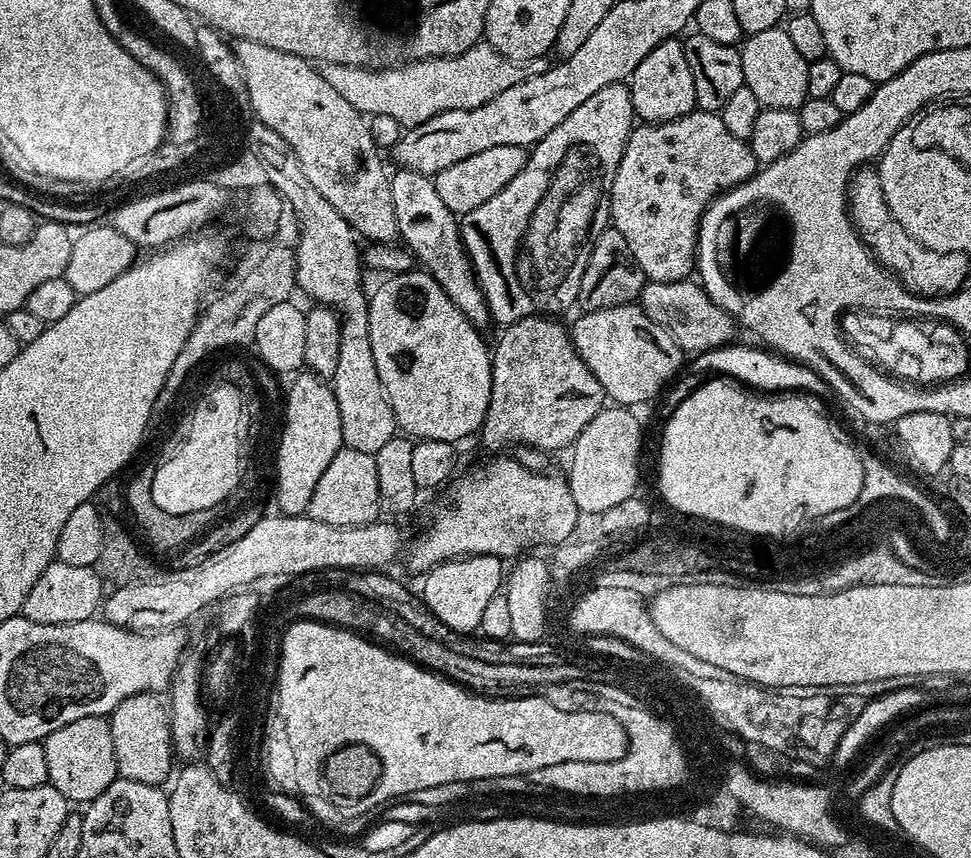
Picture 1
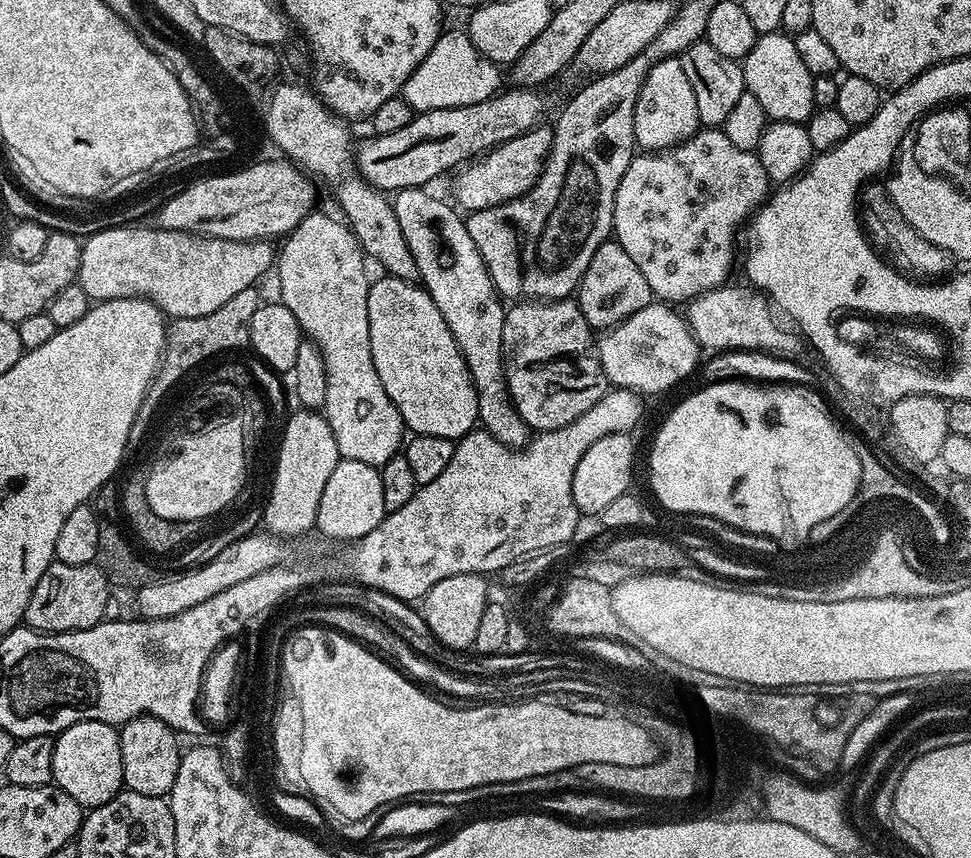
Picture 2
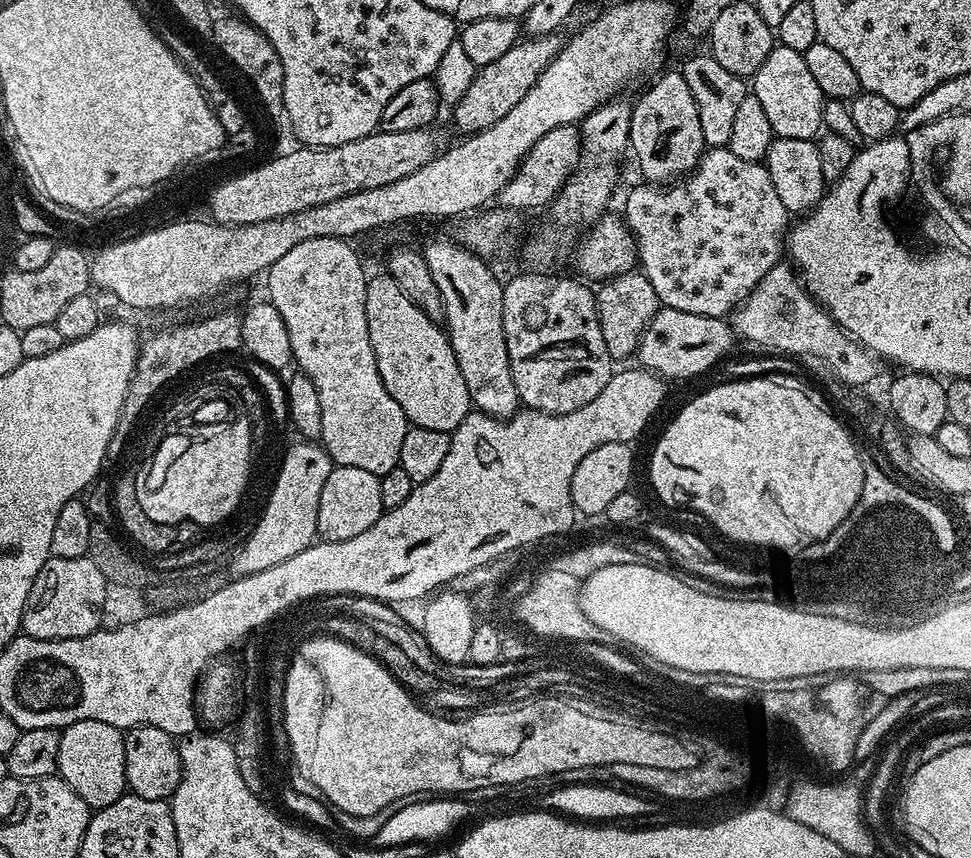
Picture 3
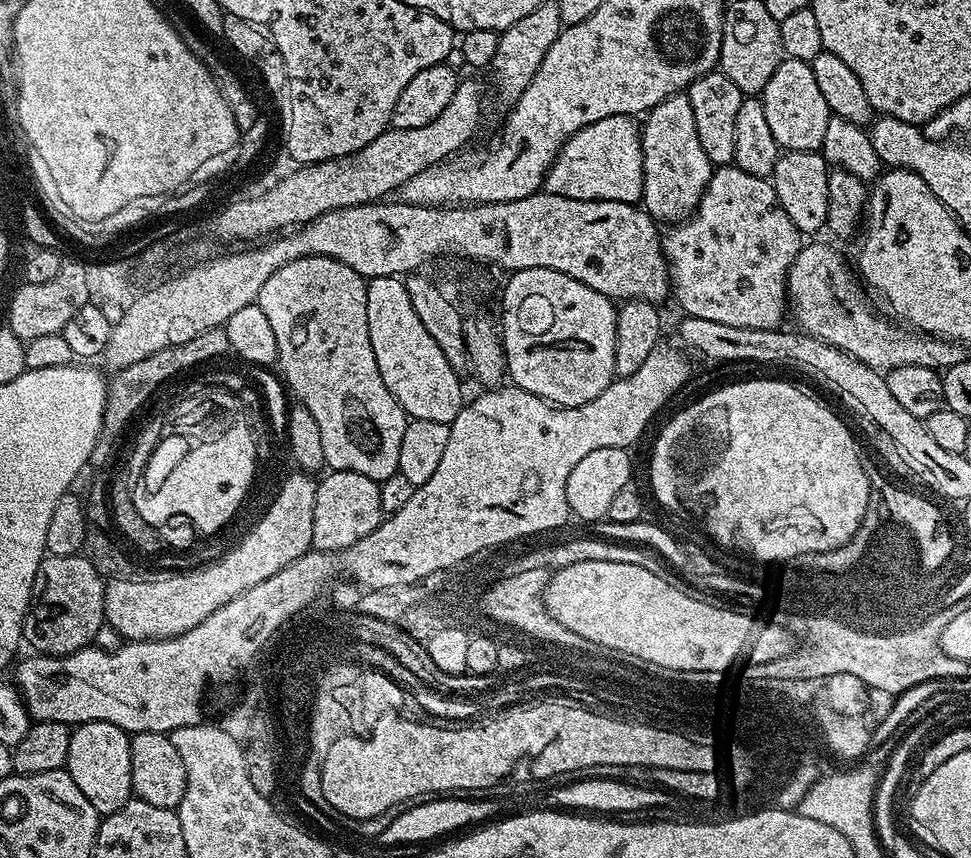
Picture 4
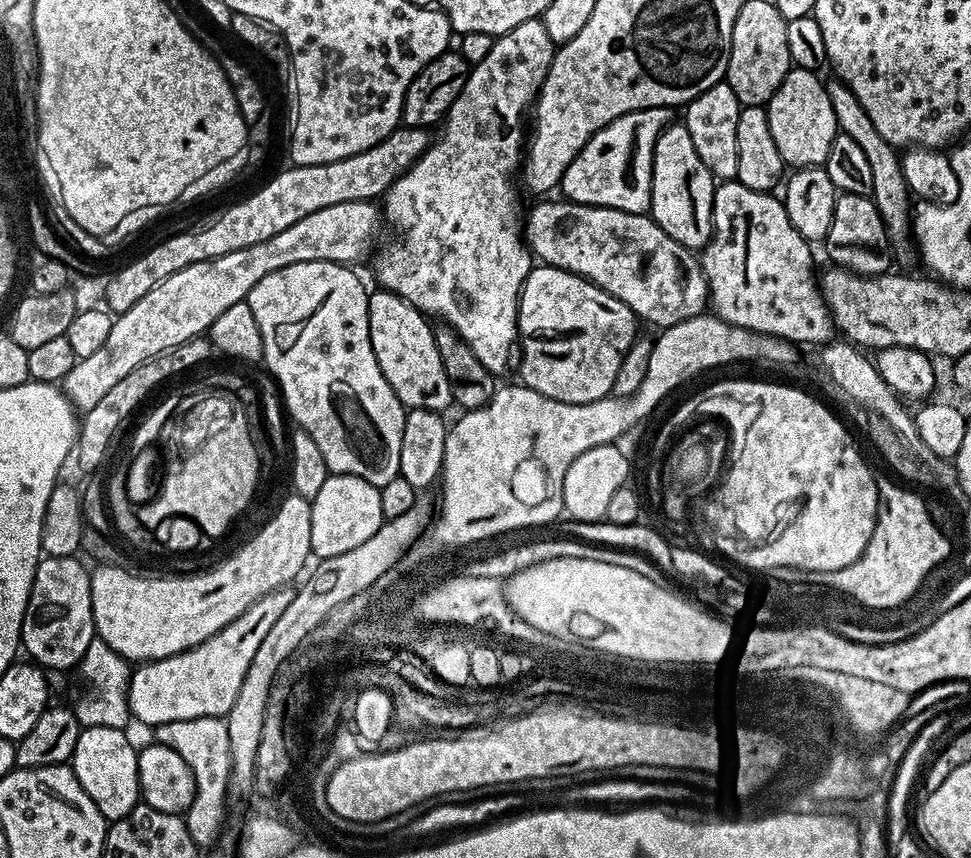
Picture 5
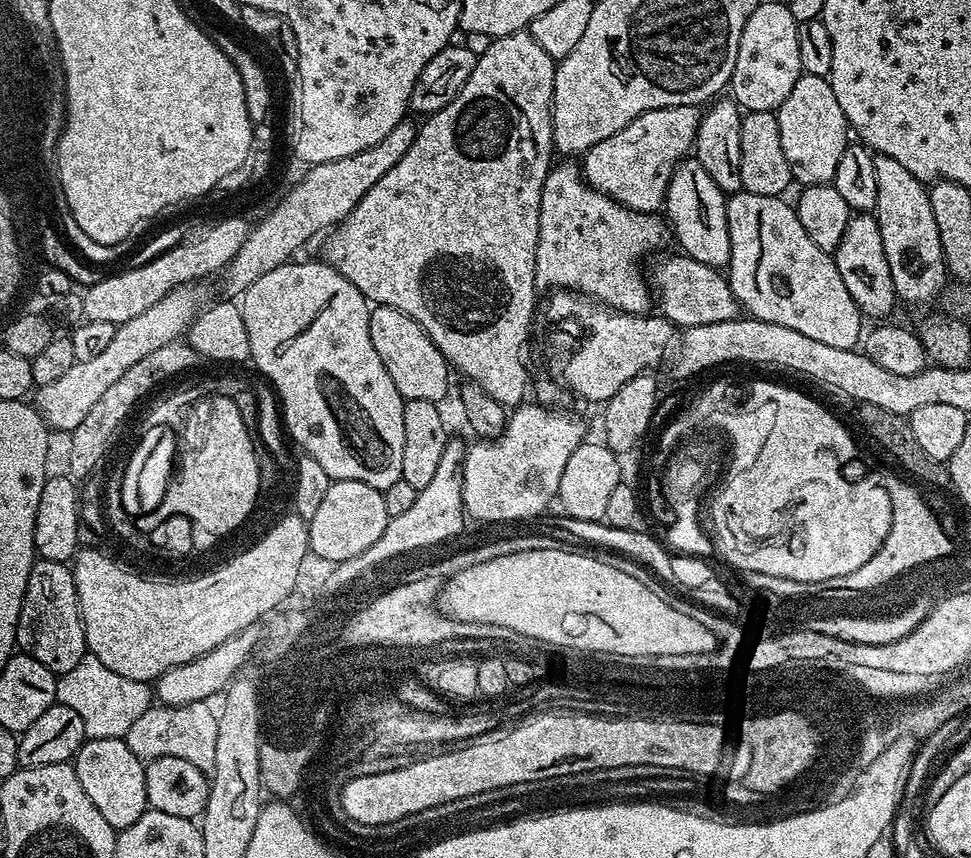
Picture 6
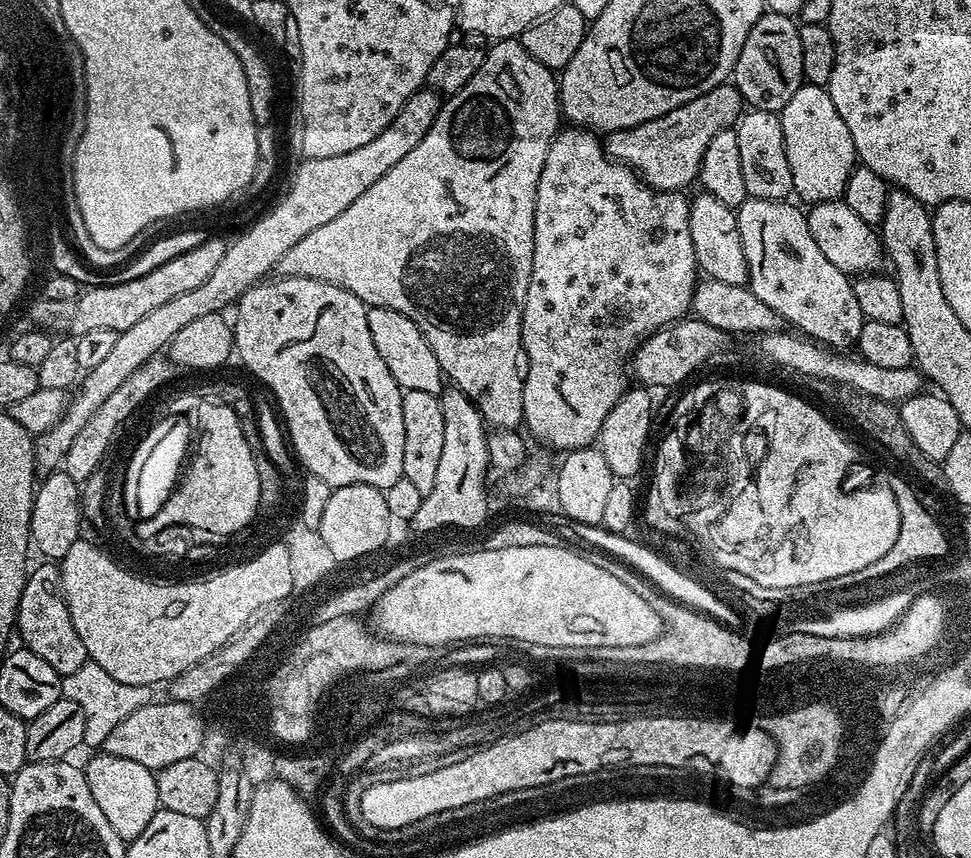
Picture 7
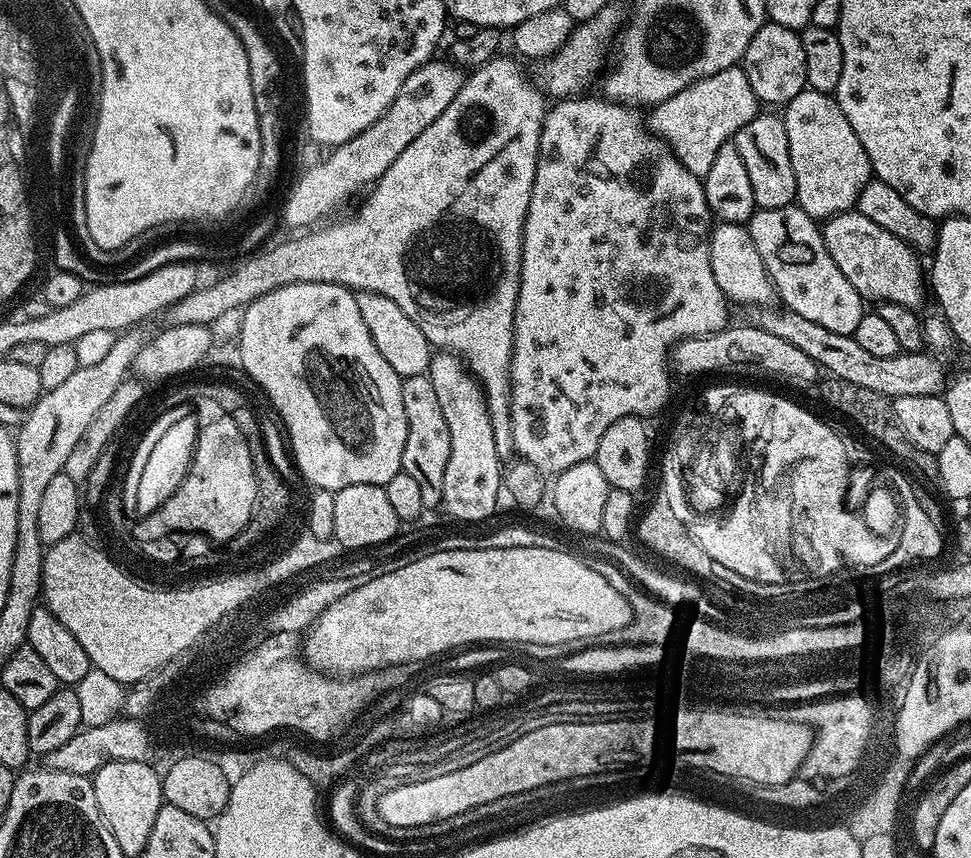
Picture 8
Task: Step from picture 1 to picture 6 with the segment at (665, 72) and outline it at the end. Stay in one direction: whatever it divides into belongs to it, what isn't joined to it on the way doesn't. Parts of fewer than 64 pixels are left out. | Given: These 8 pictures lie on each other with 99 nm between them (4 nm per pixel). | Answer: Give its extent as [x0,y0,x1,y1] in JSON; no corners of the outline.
[663,158,730,269]

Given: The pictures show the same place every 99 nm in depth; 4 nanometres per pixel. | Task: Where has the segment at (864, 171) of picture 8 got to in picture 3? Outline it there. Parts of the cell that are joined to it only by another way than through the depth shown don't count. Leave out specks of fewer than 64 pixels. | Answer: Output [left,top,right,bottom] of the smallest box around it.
[750,46,826,140]

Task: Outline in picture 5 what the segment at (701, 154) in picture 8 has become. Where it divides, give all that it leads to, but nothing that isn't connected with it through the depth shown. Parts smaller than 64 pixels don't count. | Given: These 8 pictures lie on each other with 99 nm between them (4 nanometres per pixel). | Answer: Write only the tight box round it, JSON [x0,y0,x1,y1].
[559,108,670,214]

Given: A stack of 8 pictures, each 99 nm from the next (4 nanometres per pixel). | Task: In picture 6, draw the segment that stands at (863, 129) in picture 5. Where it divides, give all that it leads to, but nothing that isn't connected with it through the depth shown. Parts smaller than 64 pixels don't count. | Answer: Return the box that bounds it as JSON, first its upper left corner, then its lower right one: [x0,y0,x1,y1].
[873,155,946,304]

